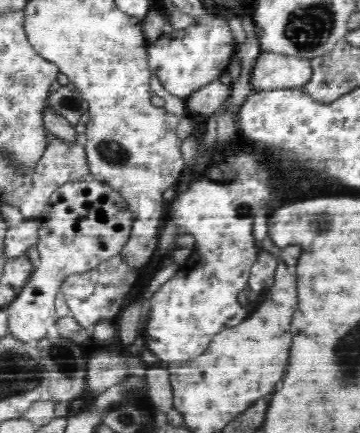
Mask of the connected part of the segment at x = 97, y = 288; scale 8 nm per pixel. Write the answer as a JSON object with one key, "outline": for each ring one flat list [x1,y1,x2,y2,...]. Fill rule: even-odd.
{"outline":[[118,254,88,272,70,274,63,280,59,292,65,296,72,318,82,328,94,331,94,324,98,324,100,320,108,320,120,314,124,300,136,282,136,276,136,267,128,265]]}

